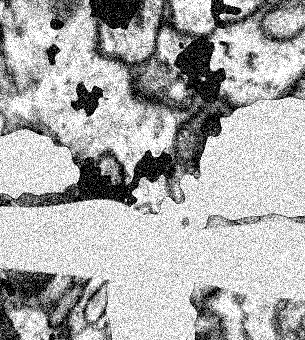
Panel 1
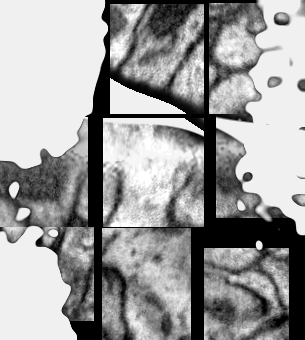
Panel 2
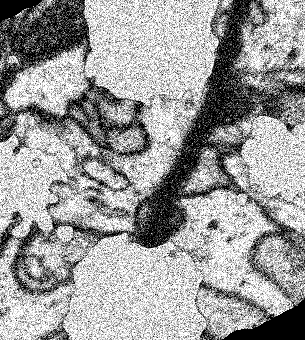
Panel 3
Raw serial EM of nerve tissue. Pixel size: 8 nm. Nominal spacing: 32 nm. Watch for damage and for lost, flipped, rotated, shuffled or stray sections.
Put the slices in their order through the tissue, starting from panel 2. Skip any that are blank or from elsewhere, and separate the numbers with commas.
2, 1, 3

